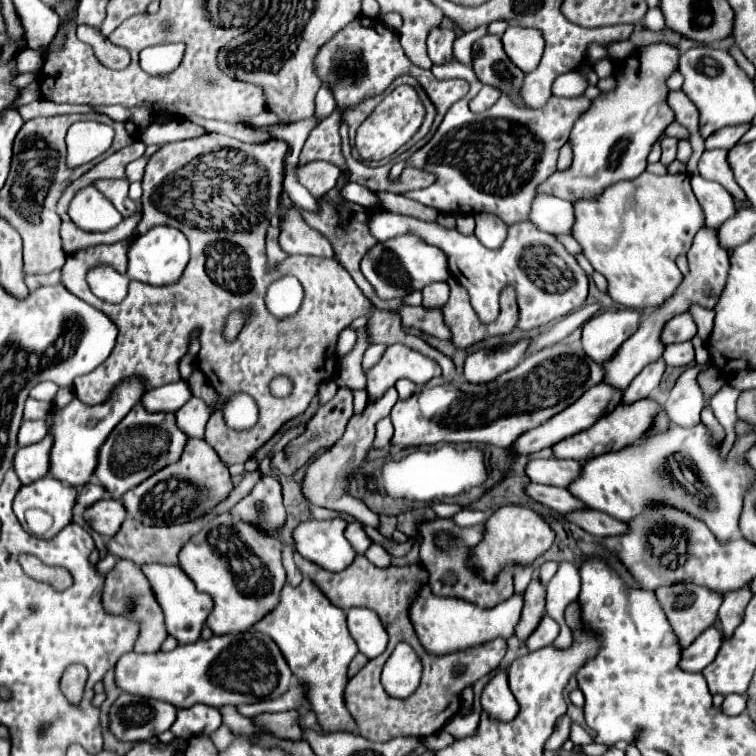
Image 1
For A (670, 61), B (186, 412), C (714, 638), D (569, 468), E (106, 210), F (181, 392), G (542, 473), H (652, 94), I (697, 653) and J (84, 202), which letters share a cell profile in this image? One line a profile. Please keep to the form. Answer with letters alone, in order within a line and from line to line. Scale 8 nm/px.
A H
B
C I
D G
E J
F

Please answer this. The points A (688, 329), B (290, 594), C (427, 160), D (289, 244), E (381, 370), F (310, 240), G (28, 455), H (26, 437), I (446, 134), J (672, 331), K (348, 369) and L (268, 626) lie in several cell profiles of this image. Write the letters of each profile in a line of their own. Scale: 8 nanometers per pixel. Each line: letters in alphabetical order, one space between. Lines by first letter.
A J
B L
C I
D F
E
G
H
K

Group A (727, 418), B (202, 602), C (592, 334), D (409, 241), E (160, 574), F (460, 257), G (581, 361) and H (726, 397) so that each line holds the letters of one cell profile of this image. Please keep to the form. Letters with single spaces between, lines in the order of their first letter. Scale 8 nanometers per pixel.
A H
B E
C
D
F
G

